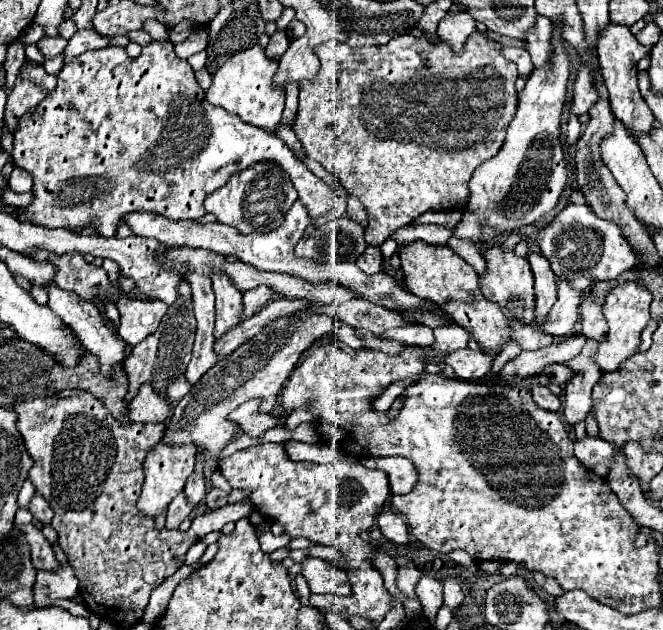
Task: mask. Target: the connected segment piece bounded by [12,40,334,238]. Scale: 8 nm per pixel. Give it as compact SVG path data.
M152 40L150 44L146 44L142 48L142 54L138 58L130 58L126 54L126 50L122 46L106 46L102 50L92 50L92 52L84 52L80 54L76 60L70 60L62 72L58 74L58 84L54 90L50 90L46 94L46 98L38 104L36 112L30 116L24 116L24 120L20 120L16 132L14 132L14 152L12 152L14 164L28 170L34 186L32 186L32 202L24 208L18 208L18 220L20 222L32 222L32 224L42 224L46 228L94 228L98 232L98 236L114 236L116 234L116 226L118 220L128 214L128 212L156 212L162 216L168 216L170 220L196 220L200 216L204 216L204 208L202 202L208 194L212 194L216 188L222 188L236 172L242 172L244 168L256 164L256 162L274 162L278 164L292 180L292 184L298 190L300 202L308 208L312 218L318 218L322 214L326 214L328 210L334 208L334 192L318 178L314 176L304 162L300 162L292 150L276 136L276 134L268 134L262 128L256 128L252 124L242 122L236 114L226 112L224 108L212 106L208 104L208 100L204 98L204 90L198 86L196 78L194 78L194 70L190 68L190 64L186 60L180 60L174 54L174 44L170 40Z

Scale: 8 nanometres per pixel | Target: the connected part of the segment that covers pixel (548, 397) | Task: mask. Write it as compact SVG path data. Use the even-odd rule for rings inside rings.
M534 386L532 388L532 400L544 408L544 410L550 410L550 412L558 412L562 408L562 402L558 396L554 396L546 386Z

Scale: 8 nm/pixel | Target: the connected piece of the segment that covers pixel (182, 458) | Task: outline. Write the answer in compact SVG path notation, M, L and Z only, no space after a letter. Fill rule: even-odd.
M158 444L154 450L148 452L144 468L146 468L146 482L142 488L142 494L138 498L138 510L148 516L148 518L158 518L160 514L166 512L168 504L172 502L172 498L176 498L188 476L192 474L192 468L196 464L196 446L188 444L188 446L168 446L168 444Z

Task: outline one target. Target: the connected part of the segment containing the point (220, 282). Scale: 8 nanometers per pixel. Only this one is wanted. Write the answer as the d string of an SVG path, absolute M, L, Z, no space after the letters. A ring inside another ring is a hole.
M222 272L212 274L212 286L216 294L216 328L214 338L218 340L224 336L224 332L232 330L236 324L242 322L242 292L238 288L232 288L230 280Z

